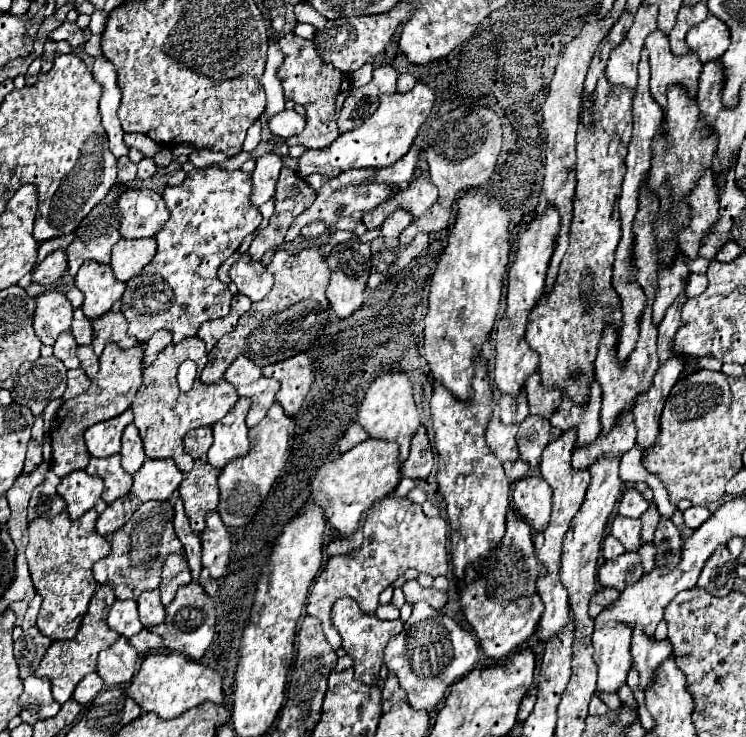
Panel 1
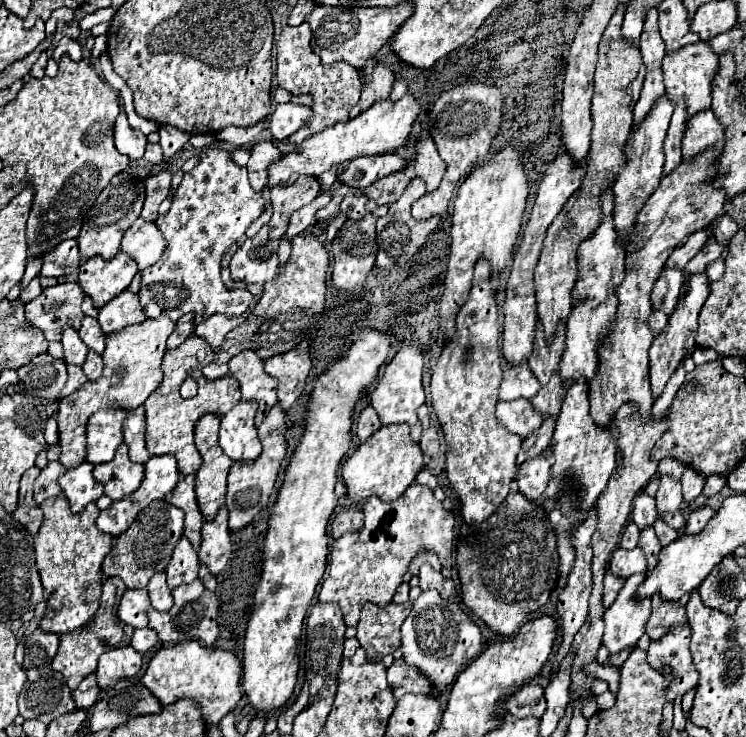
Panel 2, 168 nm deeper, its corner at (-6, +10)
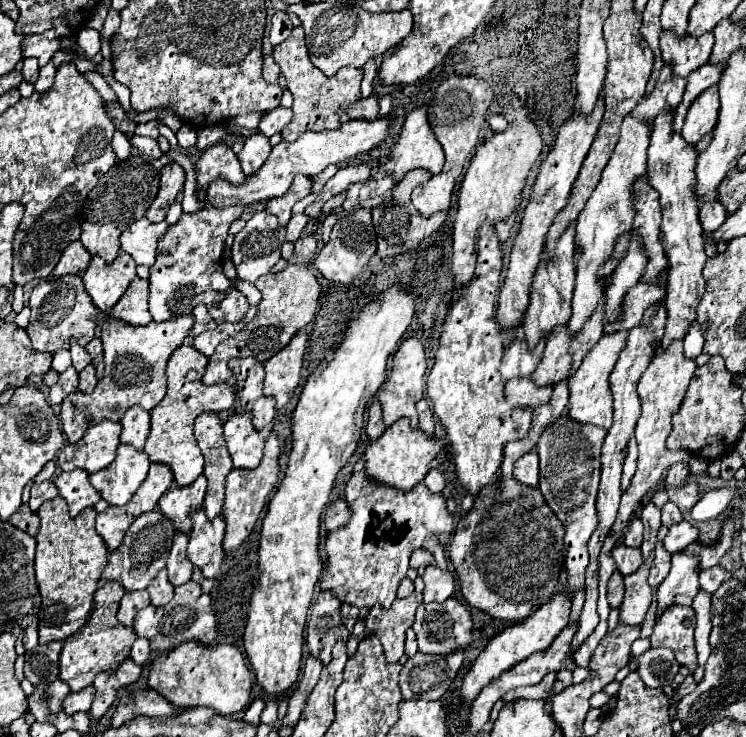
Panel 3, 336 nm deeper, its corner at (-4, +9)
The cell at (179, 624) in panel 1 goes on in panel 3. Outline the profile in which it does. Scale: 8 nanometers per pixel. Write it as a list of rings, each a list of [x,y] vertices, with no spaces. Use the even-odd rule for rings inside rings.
[[[188,581],[186,585],[180,585],[174,589],[174,597],[168,605],[144,607],[136,615],[134,631],[138,637],[146,637],[150,641],[150,647],[158,651],[170,651],[184,641],[198,641],[198,643],[210,645],[216,637],[216,617],[212,611],[212,599],[210,595],[202,593],[198,583]]]

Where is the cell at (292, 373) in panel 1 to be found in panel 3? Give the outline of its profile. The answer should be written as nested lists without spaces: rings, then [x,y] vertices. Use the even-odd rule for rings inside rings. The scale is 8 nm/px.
[[[304,331],[296,333],[280,353],[276,353],[264,363],[266,371],[264,393],[276,397],[276,409],[282,409],[290,401],[294,389],[300,383],[300,371],[307,341],[308,337]]]

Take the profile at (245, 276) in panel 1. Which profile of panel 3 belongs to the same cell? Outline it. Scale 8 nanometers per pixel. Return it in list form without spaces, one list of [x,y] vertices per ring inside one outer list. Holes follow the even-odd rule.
[[[266,211],[254,213],[252,219],[248,219],[246,227],[236,235],[232,245],[232,263],[236,267],[236,275],[240,281],[254,283],[258,277],[270,273],[270,269],[280,259],[280,247],[284,243],[284,229],[278,225],[276,217],[272,217]]]

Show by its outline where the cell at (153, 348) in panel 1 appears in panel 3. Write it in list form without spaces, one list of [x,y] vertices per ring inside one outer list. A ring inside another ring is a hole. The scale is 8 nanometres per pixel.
[[[204,305],[194,307],[192,315],[194,315],[194,327],[190,329],[188,337],[184,339],[184,343],[188,343],[188,345],[190,345],[192,339],[194,339],[196,335],[200,335],[202,331],[206,331],[206,329],[214,329],[214,327],[216,327],[216,321],[210,317],[210,313],[208,313],[208,309],[206,309]]]

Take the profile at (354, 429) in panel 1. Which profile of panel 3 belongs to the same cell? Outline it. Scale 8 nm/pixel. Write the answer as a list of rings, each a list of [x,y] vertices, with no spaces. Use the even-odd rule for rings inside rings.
[[[374,399],[370,401],[370,407],[368,407],[368,423],[366,423],[366,435],[370,441],[378,439],[382,433],[384,433],[386,425],[382,423],[382,409],[380,409],[380,403]]]

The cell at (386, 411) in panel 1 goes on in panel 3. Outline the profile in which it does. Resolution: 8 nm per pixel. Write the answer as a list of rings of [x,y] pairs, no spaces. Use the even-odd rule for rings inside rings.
[[[408,337],[400,343],[398,351],[394,353],[392,359],[394,367],[390,371],[388,381],[380,389],[380,405],[382,405],[382,415],[384,415],[384,425],[392,425],[394,421],[408,417],[412,421],[412,427],[418,427],[418,413],[416,413],[416,403],[424,397],[424,373],[426,373],[426,359],[424,359],[424,347],[420,339]]]

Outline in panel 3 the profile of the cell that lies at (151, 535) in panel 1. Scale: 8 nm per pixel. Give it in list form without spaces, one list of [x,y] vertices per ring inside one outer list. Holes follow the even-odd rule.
[[[156,509],[142,513],[132,523],[128,533],[124,535],[122,545],[110,553],[108,565],[102,571],[102,579],[112,579],[112,581],[122,583],[126,591],[146,589],[148,583],[156,577],[156,573],[160,573],[166,567],[168,549],[172,547],[174,533],[176,533],[176,529],[174,529],[172,521],[168,521],[168,517],[164,517],[164,513],[160,513]]]

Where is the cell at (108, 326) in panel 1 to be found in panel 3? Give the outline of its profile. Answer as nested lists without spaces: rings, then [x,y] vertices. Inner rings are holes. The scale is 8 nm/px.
[[[136,277],[108,315],[130,325],[148,325],[152,317],[148,313],[146,301],[148,301],[148,281]]]

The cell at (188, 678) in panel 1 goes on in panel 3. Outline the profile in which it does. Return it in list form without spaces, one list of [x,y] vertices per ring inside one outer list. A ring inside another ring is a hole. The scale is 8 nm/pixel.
[[[186,641],[172,651],[160,653],[152,661],[148,687],[158,691],[176,709],[208,707],[226,717],[248,705],[252,673],[236,645],[202,645],[198,641]]]

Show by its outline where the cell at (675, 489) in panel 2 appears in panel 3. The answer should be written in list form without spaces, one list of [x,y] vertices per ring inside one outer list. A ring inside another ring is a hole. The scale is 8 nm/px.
[[[674,465],[670,471],[668,471],[668,477],[666,477],[666,487],[678,487],[686,481],[690,469],[688,465]]]

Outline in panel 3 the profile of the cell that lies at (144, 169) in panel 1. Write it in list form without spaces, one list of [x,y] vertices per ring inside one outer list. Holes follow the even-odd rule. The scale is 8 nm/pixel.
[[[134,135],[134,137],[132,137],[132,145],[134,145],[138,151],[142,151],[144,155],[148,155],[148,157],[160,157],[160,155],[162,155],[156,139]]]

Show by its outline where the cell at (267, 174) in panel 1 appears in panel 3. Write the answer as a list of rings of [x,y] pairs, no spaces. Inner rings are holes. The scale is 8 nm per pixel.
[[[252,133],[252,135],[246,139],[246,143],[244,143],[244,147],[242,147],[240,155],[238,155],[240,165],[242,165],[242,171],[244,171],[246,175],[256,173],[256,171],[264,165],[264,161],[268,159],[270,149],[272,149],[272,147],[270,147],[266,135],[262,135],[262,133]]]

